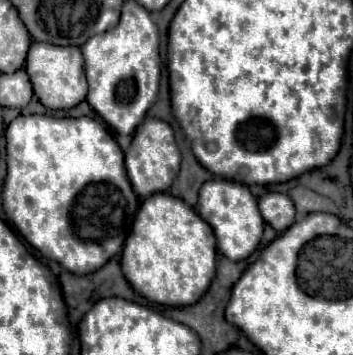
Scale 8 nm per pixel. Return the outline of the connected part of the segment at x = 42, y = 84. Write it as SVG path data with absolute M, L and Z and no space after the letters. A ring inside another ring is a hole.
M31 43L25 65L33 91L39 101L49 109L71 109L79 105L87 95L87 79L83 71L83 55L79 47L55 47L51 43Z

